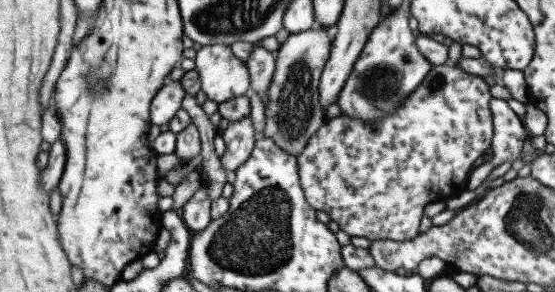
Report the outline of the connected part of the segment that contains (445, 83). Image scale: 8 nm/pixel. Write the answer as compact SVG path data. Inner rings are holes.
M448 63L431 66L423 83L400 108L378 121L364 123L343 114L326 119L297 157L299 182L306 201L315 210L328 213L339 229L351 237L366 237L370 241L414 239L420 233L424 207L468 190L474 162L491 149L494 130L490 100L492 96L484 78Z

